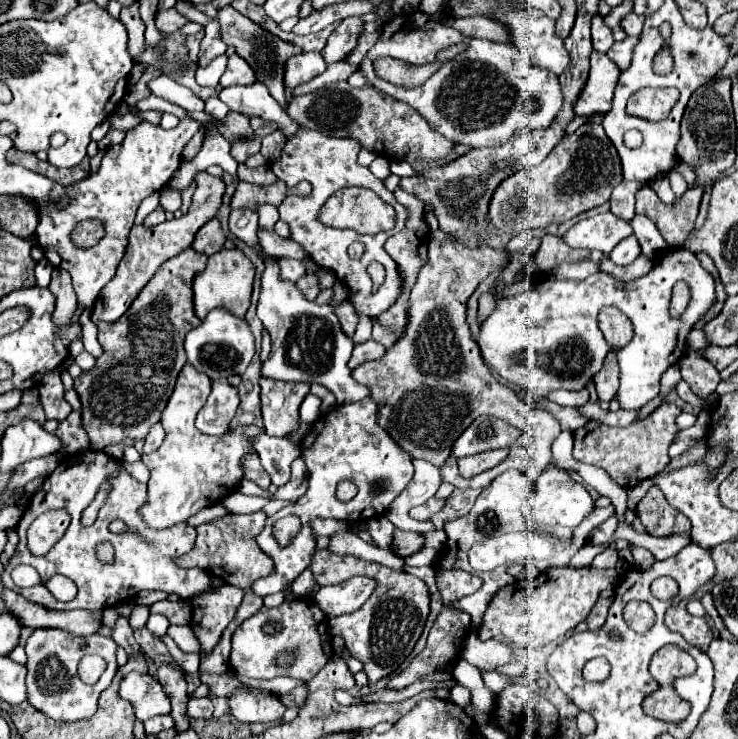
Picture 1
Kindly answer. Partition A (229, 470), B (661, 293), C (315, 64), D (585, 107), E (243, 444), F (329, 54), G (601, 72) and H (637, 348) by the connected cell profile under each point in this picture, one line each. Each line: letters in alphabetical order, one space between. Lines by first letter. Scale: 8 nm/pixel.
A E
B H
C
D G
F

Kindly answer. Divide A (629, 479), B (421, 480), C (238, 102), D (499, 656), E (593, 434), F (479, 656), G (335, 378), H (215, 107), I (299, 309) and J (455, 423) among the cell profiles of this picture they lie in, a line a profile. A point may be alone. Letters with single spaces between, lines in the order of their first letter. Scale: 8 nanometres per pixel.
A E
B
C
D F
G I
H
J

